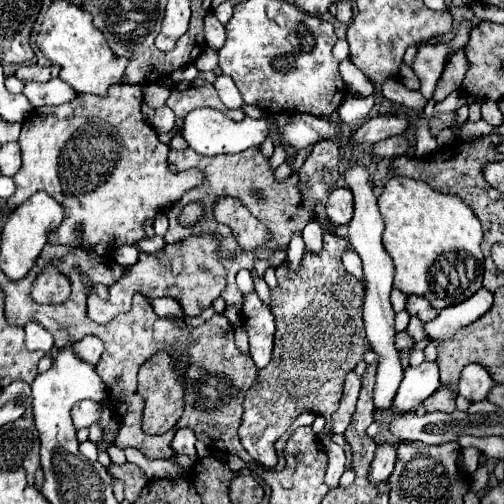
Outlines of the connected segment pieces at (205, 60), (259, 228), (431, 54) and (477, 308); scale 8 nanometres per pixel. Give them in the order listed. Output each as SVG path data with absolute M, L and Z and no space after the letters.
M207 48L194 62L196 67L200 71L214 71L215 67L218 65L218 55L217 52L211 48Z
M236 198L218 200L212 214L214 214L214 220L228 224L232 228L232 232L244 252L254 252L256 248L266 246L272 240L272 234L264 228L264 224L260 224L248 212L248 208L244 208L240 204L240 200L236 200Z
M462 22L452 42L424 44L418 48L418 54L414 60L414 72L420 78L420 92L426 100L432 98L434 86L440 80L448 58L468 42L468 34L470 34L470 22Z
M480 288L468 300L456 306L444 308L434 320L424 324L424 330L432 340L450 340L452 336L456 336L460 328L466 328L468 324L472 324L474 320L484 316L490 308L492 308L492 292L486 288Z

